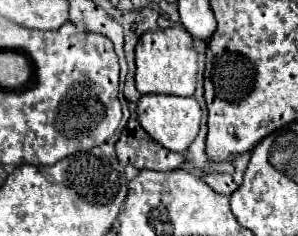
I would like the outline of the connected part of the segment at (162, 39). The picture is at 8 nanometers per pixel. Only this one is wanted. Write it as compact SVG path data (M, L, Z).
M158 28L144 32L136 44L136 90L140 94L172 94L192 96L196 88L198 54L192 46L192 36L182 28Z

